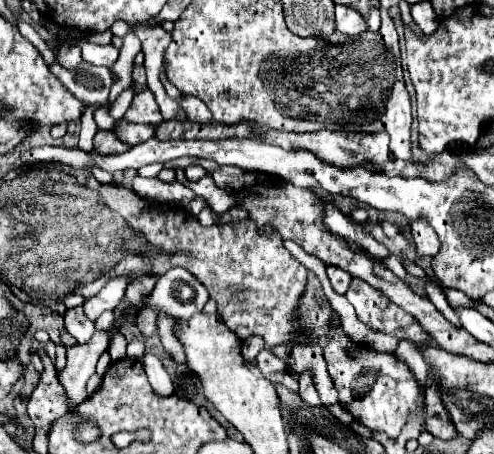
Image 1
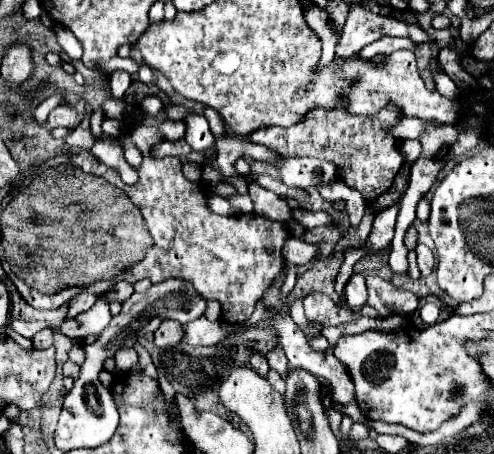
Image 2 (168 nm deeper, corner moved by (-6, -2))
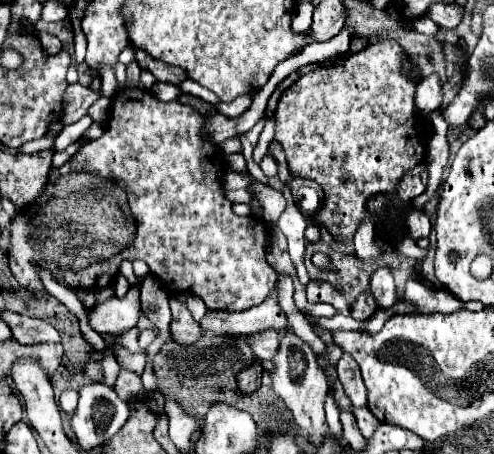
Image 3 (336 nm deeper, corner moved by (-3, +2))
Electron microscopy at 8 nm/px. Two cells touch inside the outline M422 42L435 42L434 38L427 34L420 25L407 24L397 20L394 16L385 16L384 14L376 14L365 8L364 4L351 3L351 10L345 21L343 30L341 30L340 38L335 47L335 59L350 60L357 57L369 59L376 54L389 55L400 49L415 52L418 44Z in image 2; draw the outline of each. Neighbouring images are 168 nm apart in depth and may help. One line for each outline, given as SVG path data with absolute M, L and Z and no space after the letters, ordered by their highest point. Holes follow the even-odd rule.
M351 3L351 10L336 43L335 59L350 60L360 49L384 36L410 38L417 44L435 42L420 25L409 25L394 16L376 14L364 4Z
M384 36L380 40L377 40L377 42L371 42L364 49L360 49L356 56L371 60L376 54L384 54L387 56L400 49L415 52L414 50L416 48L418 48L418 44L410 38Z

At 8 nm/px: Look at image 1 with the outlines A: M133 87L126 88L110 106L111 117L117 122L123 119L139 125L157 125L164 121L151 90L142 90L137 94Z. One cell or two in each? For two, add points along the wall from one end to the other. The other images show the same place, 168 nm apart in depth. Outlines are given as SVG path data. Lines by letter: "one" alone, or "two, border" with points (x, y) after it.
A: two, border (136, 93), (123, 114), (123, 118)

